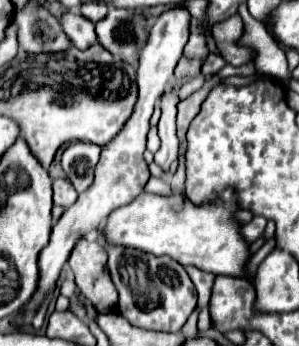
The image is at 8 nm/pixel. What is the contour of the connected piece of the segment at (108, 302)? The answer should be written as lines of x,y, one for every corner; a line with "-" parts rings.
92,238
78,240
68,264
86,300
90,300
98,312
114,310
118,294
106,270
106,250

